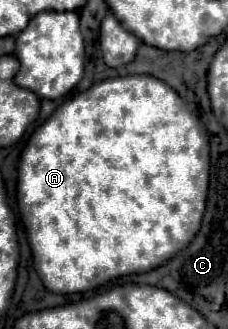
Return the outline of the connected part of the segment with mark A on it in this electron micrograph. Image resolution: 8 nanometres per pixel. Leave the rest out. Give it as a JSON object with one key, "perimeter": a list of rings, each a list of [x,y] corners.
{"perimeter":[[[126,75],[116,79],[104,79],[94,83],[88,91],[76,93],[66,99],[46,123],[42,123],[26,143],[18,167],[17,203],[20,217],[28,235],[28,243],[34,257],[36,273],[40,275],[44,287],[52,293],[82,293],[104,285],[116,277],[144,273],[160,267],[172,255],[186,249],[186,245],[196,237],[200,229],[200,221],[206,209],[206,191],[208,191],[208,133],[200,119],[186,107],[182,97],[164,81],[152,75]]]}

